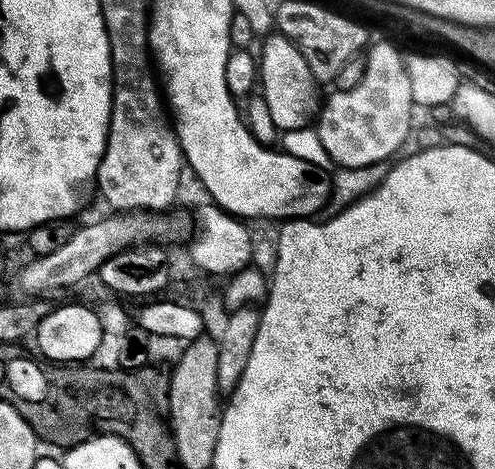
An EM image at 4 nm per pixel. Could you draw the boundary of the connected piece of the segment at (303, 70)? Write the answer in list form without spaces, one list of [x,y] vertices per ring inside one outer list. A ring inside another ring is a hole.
[[[272,32],[262,39],[263,51],[257,54],[258,77],[261,79],[261,97],[269,104],[269,116],[280,130],[302,130],[316,121],[321,109],[320,87],[309,68],[305,56],[283,34]]]

